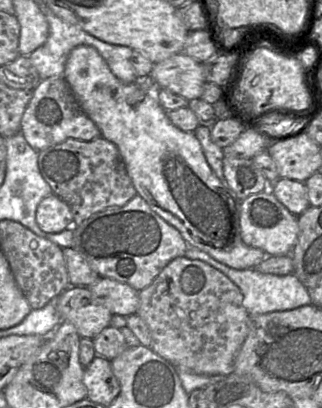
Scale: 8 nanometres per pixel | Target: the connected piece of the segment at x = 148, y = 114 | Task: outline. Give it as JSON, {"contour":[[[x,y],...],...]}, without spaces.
{"contour":[[[84,45],[75,47],[69,53],[65,63],[63,78],[65,79],[70,90],[75,96],[81,110],[99,128],[101,132],[101,137],[116,145],[121,155],[121,158],[125,164],[126,171],[132,180],[135,190],[137,191],[137,194],[147,202],[150,208],[158,216],[160,216],[164,221],[166,221],[168,224],[173,226],[177,231],[179,231],[181,236],[186,241],[188,248],[195,248],[200,251],[203,251],[207,253],[209,256],[211,256],[213,259],[217,260],[218,262],[237,270],[253,269],[263,260],[265,260],[267,256],[269,256],[263,250],[249,247],[243,242],[241,238],[240,225],[239,225],[240,201],[243,200],[239,200],[235,196],[233,191],[230,189],[230,187],[229,186],[225,187],[218,179],[218,177],[214,174],[211,167],[207,163],[201,144],[198,141],[198,139],[195,137],[194,132],[185,132],[174,126],[168,117],[168,112],[160,105],[159,100],[154,99],[149,95],[148,92],[143,91],[139,87],[139,79],[134,83],[124,83],[120,81],[118,78],[116,78],[113,75],[106,61],[102,58],[99,52],[92,46],[84,46]]]}

